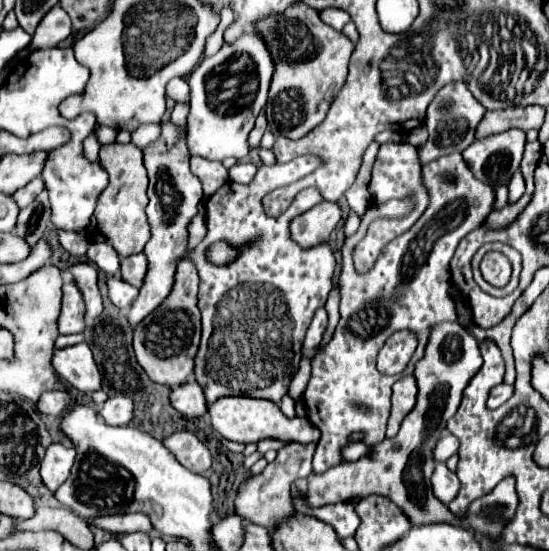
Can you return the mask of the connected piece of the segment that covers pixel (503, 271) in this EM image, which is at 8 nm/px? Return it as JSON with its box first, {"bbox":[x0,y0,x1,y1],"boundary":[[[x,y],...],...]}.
{"bbox":[481,251,511,287],"boundary":[[[489,251],[481,261],[481,275],[487,283],[495,287],[503,287],[511,277],[511,263],[501,251]]]}

